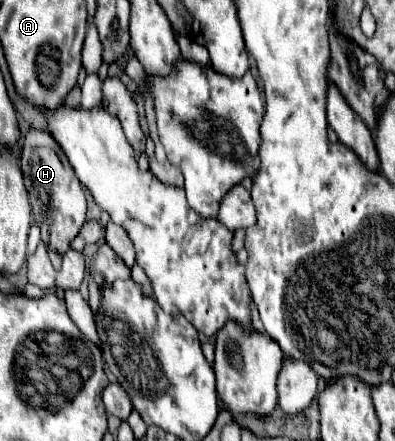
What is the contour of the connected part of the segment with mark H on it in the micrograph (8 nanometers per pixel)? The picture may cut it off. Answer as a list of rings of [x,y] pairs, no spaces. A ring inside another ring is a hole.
[[[29,128],[29,132],[25,134],[25,144],[21,150],[21,170],[25,176],[25,188],[29,192],[33,218],[41,226],[41,240],[51,250],[63,254],[69,248],[69,242],[85,224],[87,200],[83,194],[83,184],[77,180],[65,152],[61,152],[61,146],[53,138],[53,134],[37,128]]]

